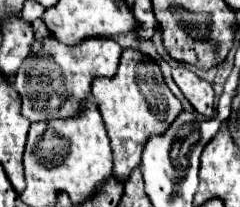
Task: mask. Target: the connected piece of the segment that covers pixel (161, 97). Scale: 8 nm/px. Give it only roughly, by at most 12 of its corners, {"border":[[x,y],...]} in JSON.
{"border":[[124,49],[92,95],[126,181],[182,111],[160,65]]}

